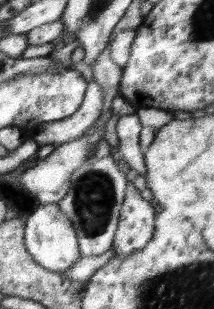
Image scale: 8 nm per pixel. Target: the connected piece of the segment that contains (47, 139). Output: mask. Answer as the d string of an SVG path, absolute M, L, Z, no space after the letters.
M94 79L88 84L83 104L74 115L52 123L41 123L28 131L28 136L42 144L62 144L82 136L105 108L102 87Z

